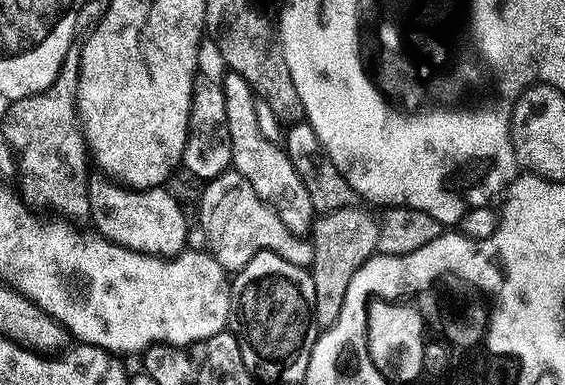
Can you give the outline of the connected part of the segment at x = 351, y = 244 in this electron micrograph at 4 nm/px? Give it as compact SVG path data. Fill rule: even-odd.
M362 206L323 212L314 221L312 243L314 245L314 262L308 271L312 286L316 286L316 306L314 320L319 329L331 328L340 318L340 306L344 306L344 294L348 294L348 282L352 274L362 268L362 263L378 252L378 220L370 217Z

